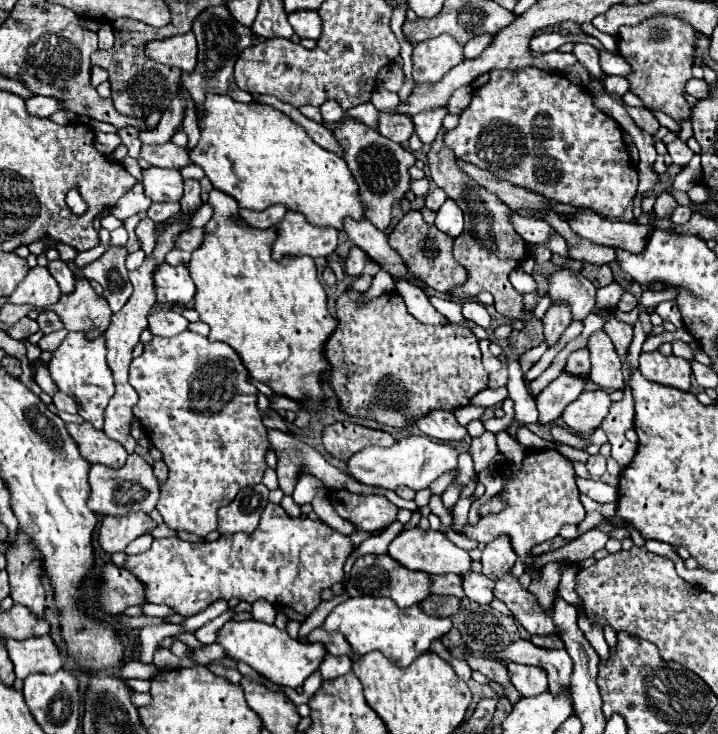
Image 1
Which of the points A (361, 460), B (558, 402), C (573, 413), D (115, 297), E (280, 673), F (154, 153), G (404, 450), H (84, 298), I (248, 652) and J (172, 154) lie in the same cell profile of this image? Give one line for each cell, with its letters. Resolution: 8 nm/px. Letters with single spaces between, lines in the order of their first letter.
A G
B
C
D
E I
F J
H

